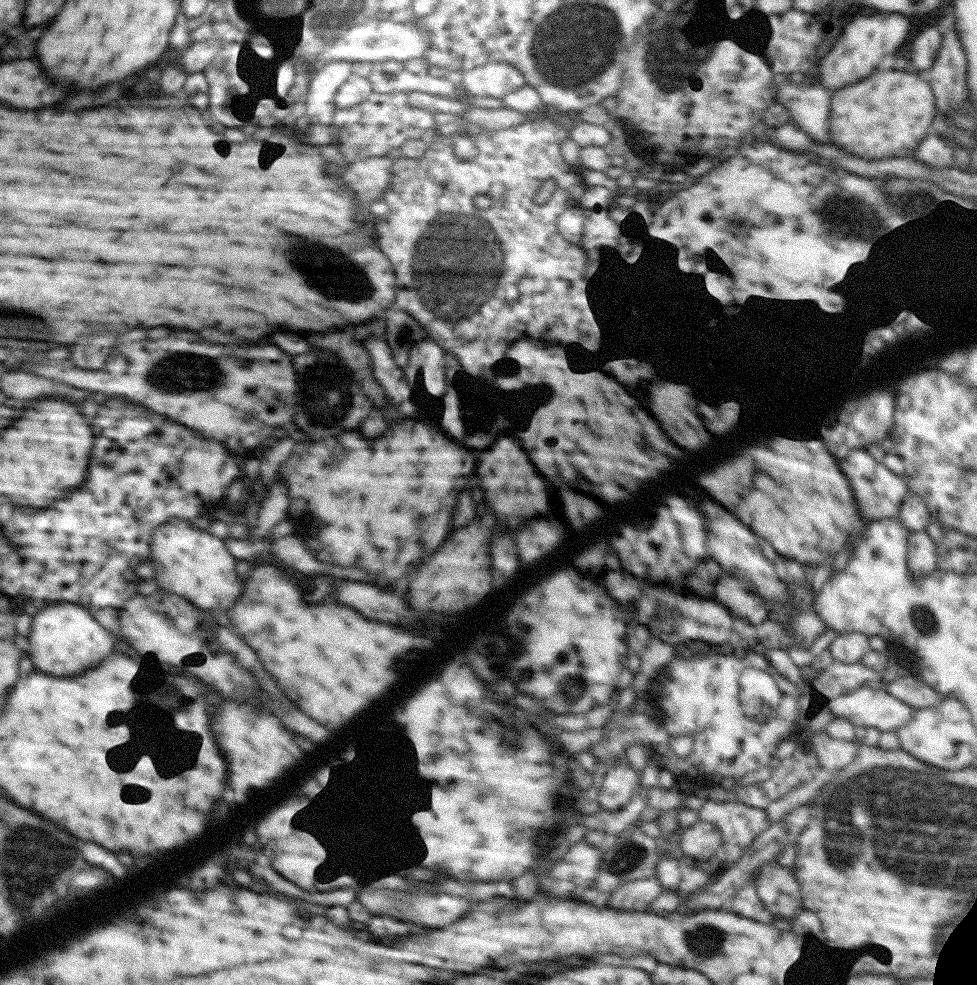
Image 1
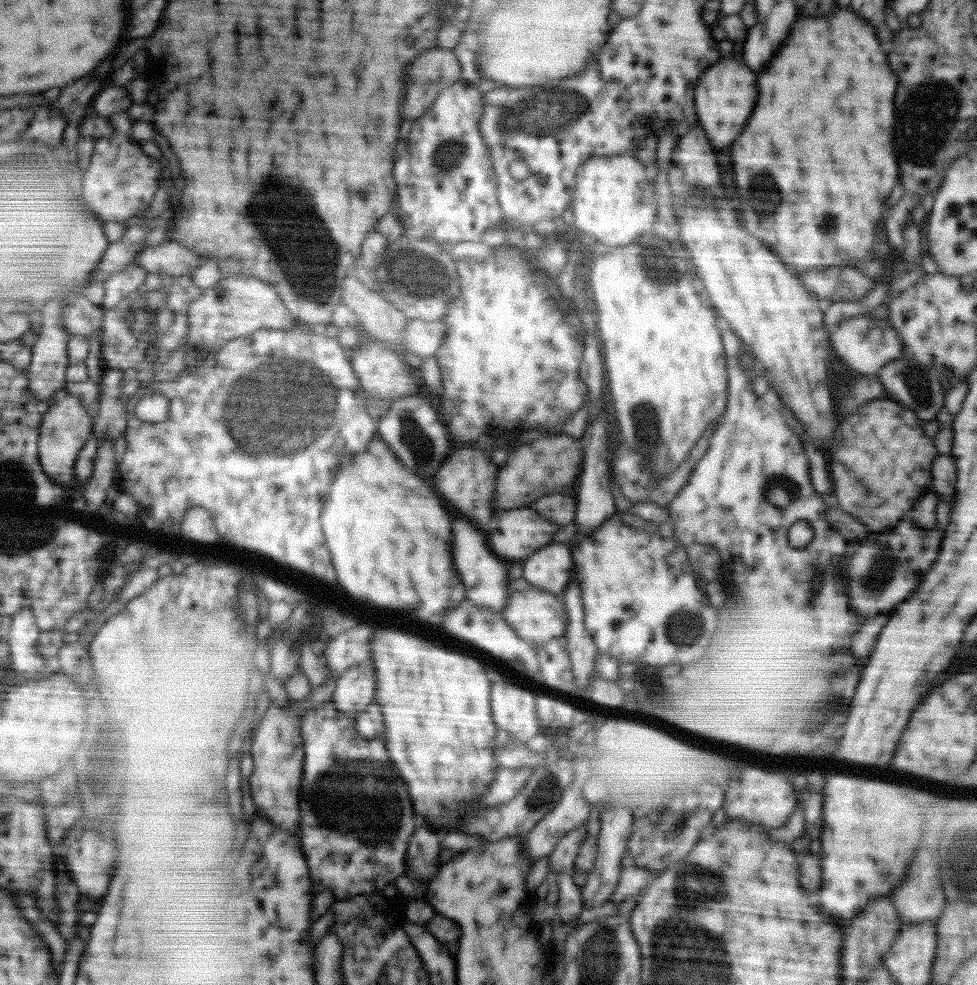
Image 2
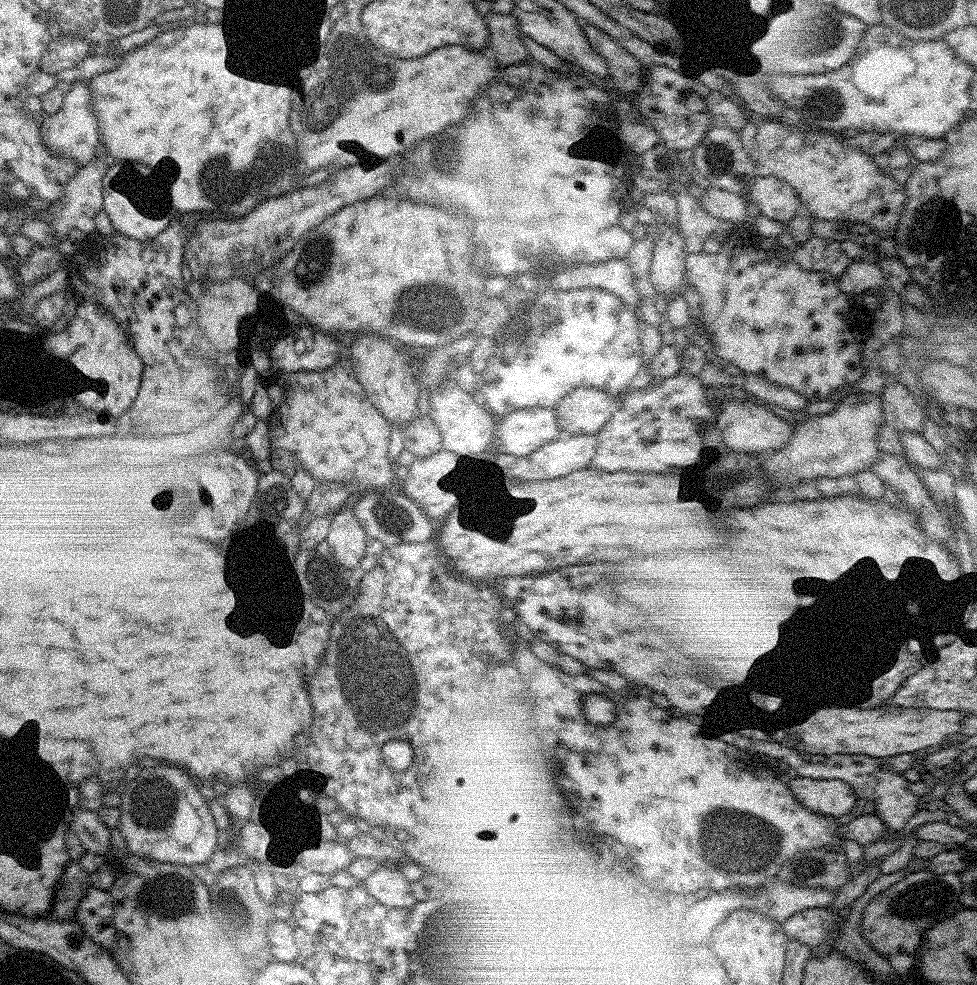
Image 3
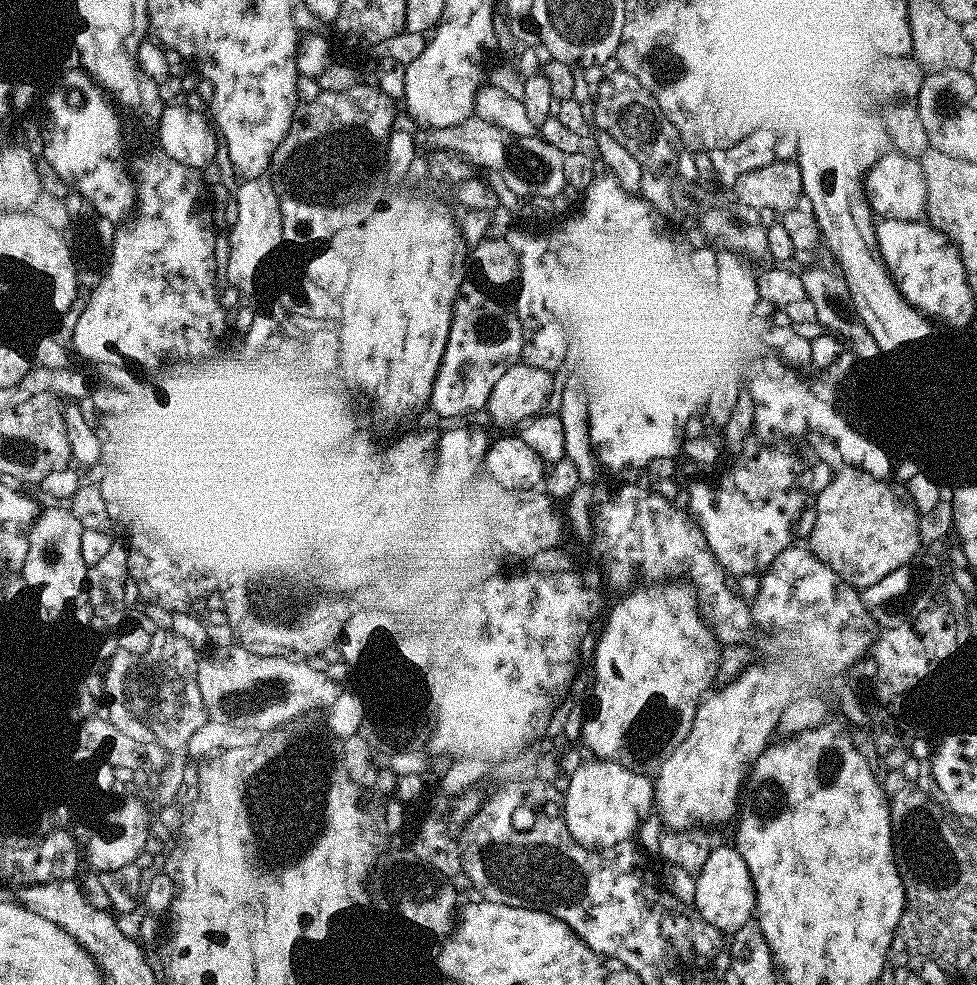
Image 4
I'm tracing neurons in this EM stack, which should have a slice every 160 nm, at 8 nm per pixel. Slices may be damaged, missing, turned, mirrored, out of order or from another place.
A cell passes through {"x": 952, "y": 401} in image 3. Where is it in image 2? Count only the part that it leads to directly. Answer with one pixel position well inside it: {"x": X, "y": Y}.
{"x": 615, "y": 822}

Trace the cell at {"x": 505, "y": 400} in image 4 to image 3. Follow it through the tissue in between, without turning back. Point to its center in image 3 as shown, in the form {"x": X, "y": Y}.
{"x": 585, "y": 413}

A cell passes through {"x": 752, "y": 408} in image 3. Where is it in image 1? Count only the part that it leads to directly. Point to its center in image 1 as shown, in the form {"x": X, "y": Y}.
{"x": 734, "y": 594}

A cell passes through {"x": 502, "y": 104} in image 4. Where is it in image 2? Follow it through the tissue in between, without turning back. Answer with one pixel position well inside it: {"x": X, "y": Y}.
{"x": 572, "y": 811}

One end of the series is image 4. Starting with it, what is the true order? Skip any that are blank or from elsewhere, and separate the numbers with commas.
4, 2, 1, 3

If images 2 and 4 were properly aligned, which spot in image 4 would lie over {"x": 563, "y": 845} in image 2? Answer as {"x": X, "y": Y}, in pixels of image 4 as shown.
{"x": 547, "y": 117}

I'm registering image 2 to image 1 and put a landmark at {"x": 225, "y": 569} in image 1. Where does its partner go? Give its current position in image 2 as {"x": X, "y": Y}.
{"x": 627, "y": 243}

